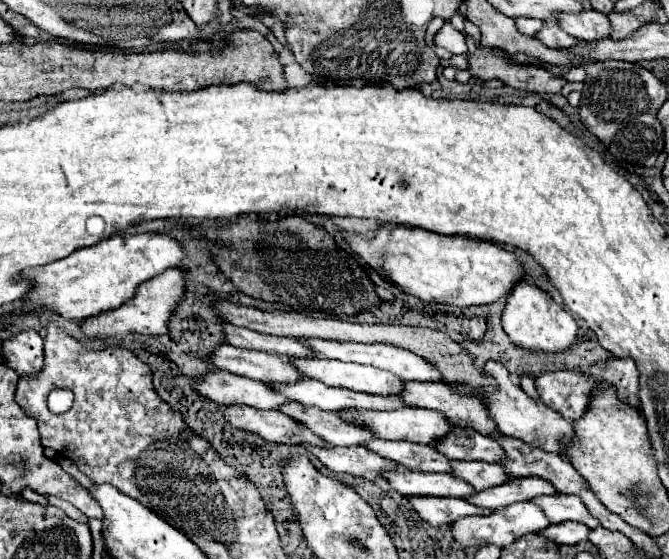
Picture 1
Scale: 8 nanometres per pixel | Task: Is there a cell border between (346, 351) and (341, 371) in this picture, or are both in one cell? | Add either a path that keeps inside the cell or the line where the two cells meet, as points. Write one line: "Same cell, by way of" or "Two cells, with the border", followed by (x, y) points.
Two cells, with the border (316, 356), (323, 359), (363, 364), (388, 370), (388, 372), (393, 372), (396, 376), (399, 376), (403, 381)

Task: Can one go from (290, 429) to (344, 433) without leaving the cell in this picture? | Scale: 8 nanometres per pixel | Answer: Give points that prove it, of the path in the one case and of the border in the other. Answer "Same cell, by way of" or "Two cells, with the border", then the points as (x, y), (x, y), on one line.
Two cells, with the border (278, 409), (280, 412), (294, 418), (294, 420), (300, 421), (300, 424), (309, 428), (316, 436), (319, 436), (329, 445)

